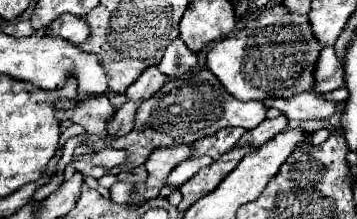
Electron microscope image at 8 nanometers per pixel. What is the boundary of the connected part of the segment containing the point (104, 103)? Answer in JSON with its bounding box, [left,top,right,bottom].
[56,95,116,137]

